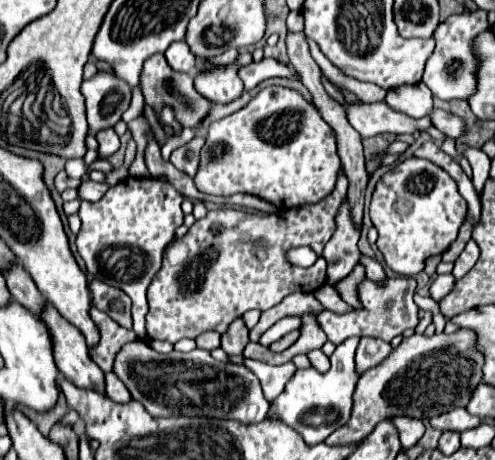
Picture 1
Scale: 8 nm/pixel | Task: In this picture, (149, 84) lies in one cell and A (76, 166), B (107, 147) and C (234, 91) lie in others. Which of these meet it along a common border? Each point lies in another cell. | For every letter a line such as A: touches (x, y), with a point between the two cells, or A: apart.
A: apart
B: apart
C: touches (198, 91)

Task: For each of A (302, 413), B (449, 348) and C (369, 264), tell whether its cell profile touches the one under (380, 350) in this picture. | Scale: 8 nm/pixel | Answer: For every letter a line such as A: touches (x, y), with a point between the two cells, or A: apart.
A: touches (354, 358)
B: touches (378, 363)
C: apart

